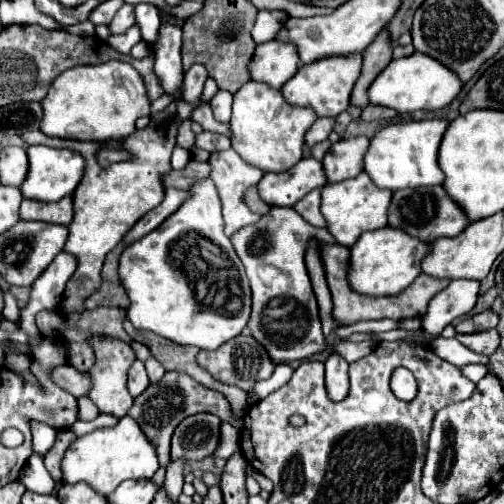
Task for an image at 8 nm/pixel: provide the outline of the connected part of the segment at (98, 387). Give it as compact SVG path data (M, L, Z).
M89 336L87 342L95 352L95 364L87 370L89 380L93 380L89 398L95 402L99 412L123 418L129 412L129 408L133 406L133 396L127 390L127 370L135 362L135 352L129 344L125 344L119 338L113 338L113 336Z

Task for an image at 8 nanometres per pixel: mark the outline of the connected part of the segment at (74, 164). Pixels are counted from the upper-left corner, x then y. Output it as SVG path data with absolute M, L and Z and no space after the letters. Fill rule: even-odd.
M29 146L29 170L21 184L21 194L27 200L41 200L41 202L57 202L77 188L81 176L83 176L83 158L77 152L69 150L57 150L49 146Z

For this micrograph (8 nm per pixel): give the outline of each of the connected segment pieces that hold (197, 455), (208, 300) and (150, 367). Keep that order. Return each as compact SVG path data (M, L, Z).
M195 414L185 418L173 434L171 458L201 460L213 454L219 440L221 420L213 414Z
M211 178L195 180L189 188L189 198L177 212L173 212L153 232L125 248L119 258L119 282L131 300L127 318L137 330L149 330L177 344L189 344L203 350L215 350L241 334L251 314L251 290L245 268L229 238L223 234L221 198Z
M149 358L149 360L145 362L145 366L147 366L147 374L149 374L151 384L155 384L157 380L161 380L161 376L165 374L165 370L161 368L161 364L159 364L155 358Z

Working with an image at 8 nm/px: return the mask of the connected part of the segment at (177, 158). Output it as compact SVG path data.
M175 146L171 166L173 166L173 168L183 168L183 164L187 164L187 160L189 160L189 158L191 158L189 150L185 150L185 148L181 148L181 146Z

